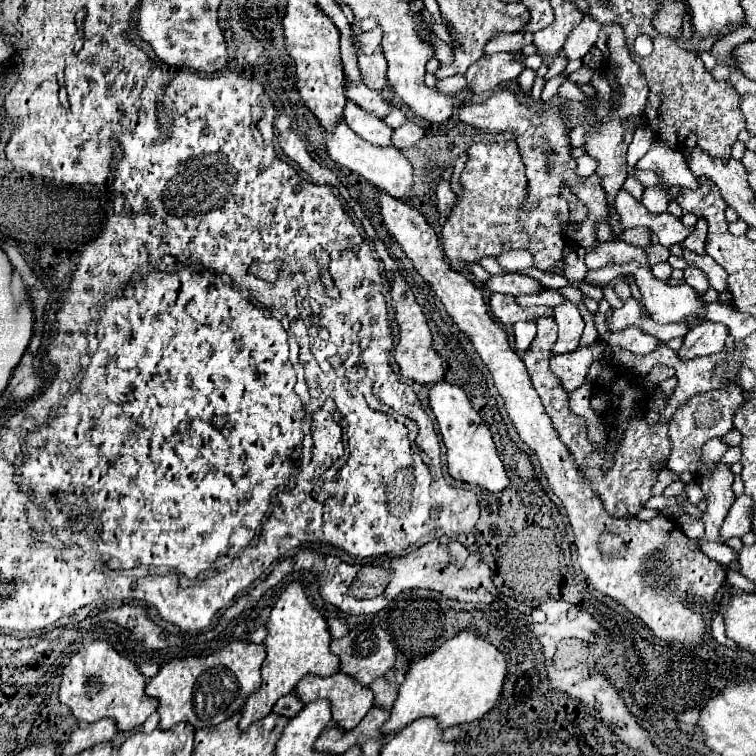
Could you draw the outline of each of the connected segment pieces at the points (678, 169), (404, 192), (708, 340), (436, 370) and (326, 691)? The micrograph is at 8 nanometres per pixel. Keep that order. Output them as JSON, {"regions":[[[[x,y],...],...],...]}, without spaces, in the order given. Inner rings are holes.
{"regions":[[[[652,142],[650,150],[646,152],[644,158],[638,160],[636,168],[660,172],[662,174],[660,178],[670,186],[682,186],[682,188],[688,188],[688,190],[700,188],[700,180],[686,166],[682,152],[672,150],[670,146],[664,146],[662,142]]],[[[338,124],[334,134],[326,134],[326,150],[334,162],[358,170],[364,180],[372,182],[394,198],[406,198],[412,192],[412,164],[398,148],[370,146],[368,142],[360,140],[360,136],[356,136],[346,124]]],[[[704,320],[684,336],[684,346],[678,350],[678,356],[688,360],[688,358],[720,352],[724,350],[728,338],[730,338],[728,326],[712,320]]],[[[400,272],[394,274],[390,294],[392,294],[394,306],[396,306],[396,322],[400,324],[400,338],[398,338],[398,344],[394,348],[394,358],[396,358],[398,366],[400,366],[402,376],[406,380],[414,380],[418,384],[434,384],[434,382],[438,382],[442,378],[442,374],[444,374],[442,358],[432,348],[432,332],[428,328],[426,316],[424,316],[420,304],[416,302],[416,298],[412,294],[412,288],[408,286],[408,282],[404,280],[404,276]]],[[[336,672],[326,678],[308,674],[298,682],[296,694],[304,704],[318,698],[328,698],[332,702],[334,724],[346,730],[358,726],[358,722],[374,706],[374,692],[344,672]]]]}

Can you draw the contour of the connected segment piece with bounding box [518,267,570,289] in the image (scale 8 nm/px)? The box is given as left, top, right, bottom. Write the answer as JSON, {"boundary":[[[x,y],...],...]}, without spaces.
{"boundary":[[[535,267],[526,268],[524,270],[518,271],[520,274],[526,274],[531,278],[538,280],[544,288],[562,288],[569,286],[570,283],[563,276],[550,276],[550,274],[543,273],[542,271],[536,269]]]}

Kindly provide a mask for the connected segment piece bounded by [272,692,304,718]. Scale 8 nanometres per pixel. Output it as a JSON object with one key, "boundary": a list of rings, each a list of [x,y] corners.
{"boundary":[[[290,692],[290,694],[282,696],[282,698],[274,704],[272,712],[282,714],[282,716],[290,716],[290,718],[292,718],[292,716],[296,716],[302,708],[304,708],[304,704],[300,704],[300,700],[296,700],[296,696],[292,696],[292,692]]]}

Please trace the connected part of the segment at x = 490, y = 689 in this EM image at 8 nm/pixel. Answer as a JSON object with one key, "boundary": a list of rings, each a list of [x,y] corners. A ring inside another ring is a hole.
{"boundary":[[[462,630],[458,636],[446,640],[438,650],[420,662],[412,664],[404,684],[400,684],[398,698],[392,706],[392,716],[384,724],[384,734],[402,730],[408,722],[422,716],[436,716],[442,728],[468,724],[490,712],[500,694],[506,678],[504,652],[476,632]]]}

